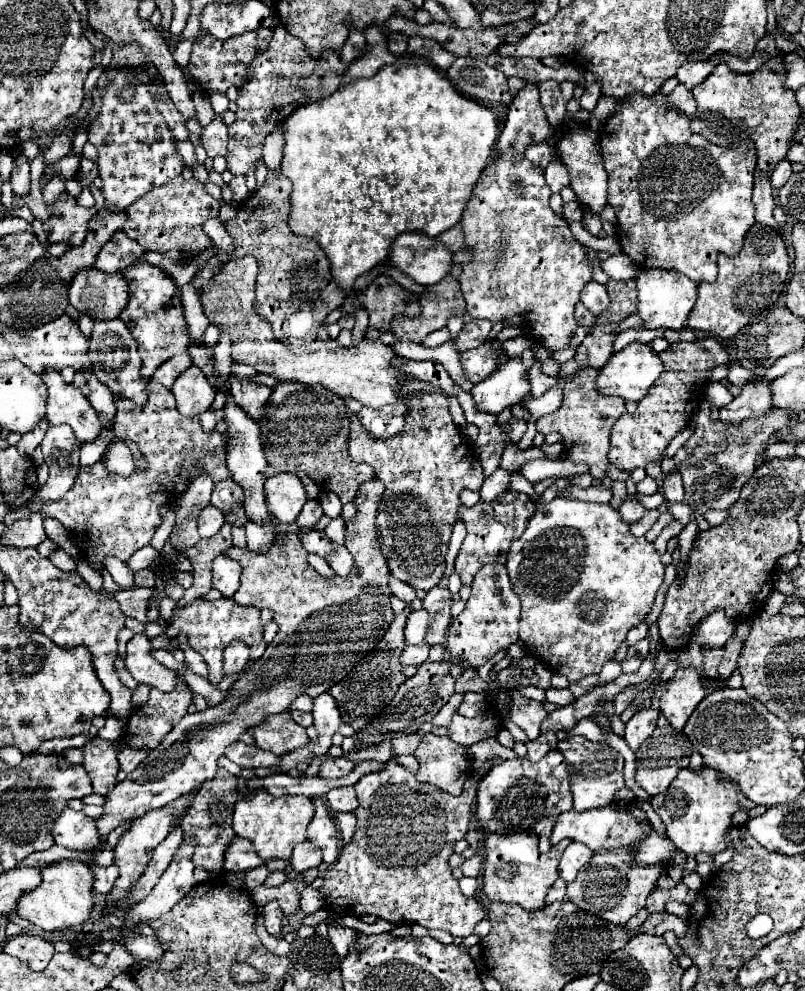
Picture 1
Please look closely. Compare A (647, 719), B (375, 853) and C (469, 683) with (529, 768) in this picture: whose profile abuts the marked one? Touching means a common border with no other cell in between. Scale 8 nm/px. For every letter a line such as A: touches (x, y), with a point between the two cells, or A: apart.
A: apart
B: touches (475, 797)
C: apart

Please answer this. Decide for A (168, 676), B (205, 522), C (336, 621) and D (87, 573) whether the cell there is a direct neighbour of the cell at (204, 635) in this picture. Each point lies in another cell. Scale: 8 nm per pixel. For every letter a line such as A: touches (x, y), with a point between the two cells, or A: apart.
A: apart
B: apart
C: touches (245, 605)
D: apart

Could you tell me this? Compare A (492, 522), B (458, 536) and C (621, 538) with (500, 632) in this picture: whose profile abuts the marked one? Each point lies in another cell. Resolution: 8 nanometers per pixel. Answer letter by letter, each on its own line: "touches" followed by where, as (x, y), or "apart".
A: touches (484, 566)
B: apart
C: touches (517, 598)

